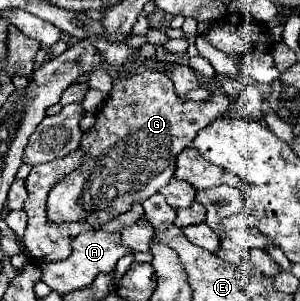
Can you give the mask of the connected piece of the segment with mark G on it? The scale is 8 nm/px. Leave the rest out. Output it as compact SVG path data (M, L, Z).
M156 69L114 79L110 97L96 115L96 127L82 137L80 147L86 151L82 167L66 175L48 195L48 221L86 221L102 227L128 211L134 201L158 193L174 177L176 157L192 145L200 129L224 115L230 105L232 101L224 93L202 103L180 103L172 81Z

